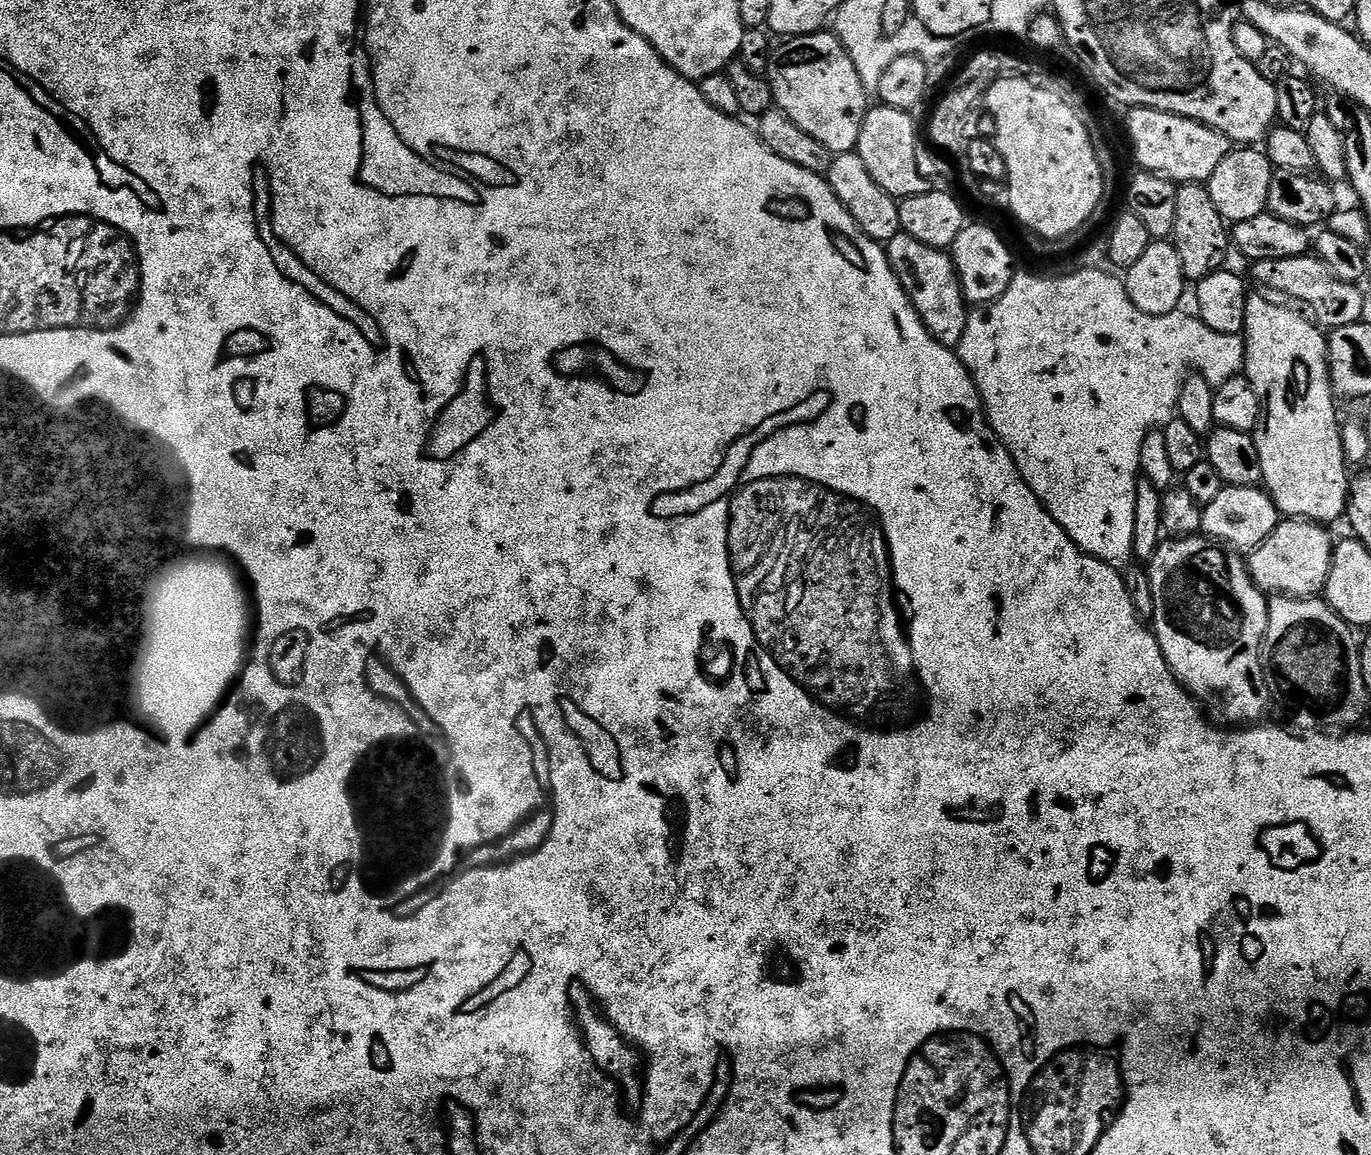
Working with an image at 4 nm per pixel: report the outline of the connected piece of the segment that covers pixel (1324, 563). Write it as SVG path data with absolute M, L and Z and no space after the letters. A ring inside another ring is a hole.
M1295 518L1283 519L1270 538L1249 555L1248 571L1255 584L1268 594L1311 599L1323 593L1332 565L1334 540L1323 525Z

